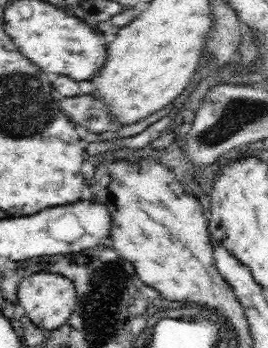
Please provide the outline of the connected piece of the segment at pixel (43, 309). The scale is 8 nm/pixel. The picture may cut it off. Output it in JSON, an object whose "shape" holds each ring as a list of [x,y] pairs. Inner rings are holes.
{"shape":[[[35,272],[20,282],[17,297],[19,303],[24,307],[25,314],[38,327],[52,330],[62,326],[76,306],[76,287],[70,279],[62,274],[48,274],[48,272]]]}

